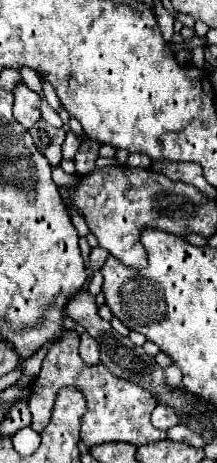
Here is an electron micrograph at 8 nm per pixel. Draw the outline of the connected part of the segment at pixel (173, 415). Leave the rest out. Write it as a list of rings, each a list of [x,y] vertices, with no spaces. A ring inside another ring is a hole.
[[[160,404],[160,406],[156,406],[156,410],[152,412],[152,424],[154,424],[156,428],[160,428],[160,430],[168,430],[168,428],[180,424],[180,414],[178,414],[174,408]]]

